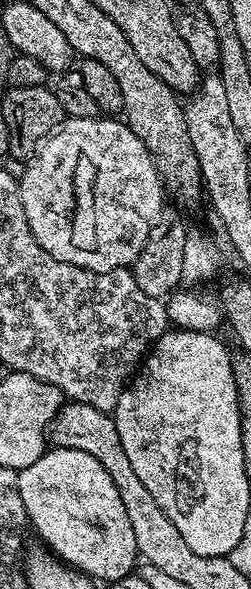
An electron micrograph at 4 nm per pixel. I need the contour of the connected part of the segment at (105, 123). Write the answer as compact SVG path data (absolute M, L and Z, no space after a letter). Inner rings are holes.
M105 115L71 117L62 120L60 126L45 138L40 148L36 150L35 156L37 158L26 167L25 174L20 174L19 177L21 198L23 199L23 215L27 215L27 227L31 231L31 235L35 235L35 243L39 243L39 247L43 247L43 251L47 251L47 255L51 255L63 263L78 265L96 273L106 273L112 269L132 266L137 256L143 251L148 232L151 231L152 225L163 208L161 177L157 174L157 168L147 151L147 147L143 147L143 139L139 139L139 135L135 135L135 131L131 131L129 124L121 119L110 119Z

